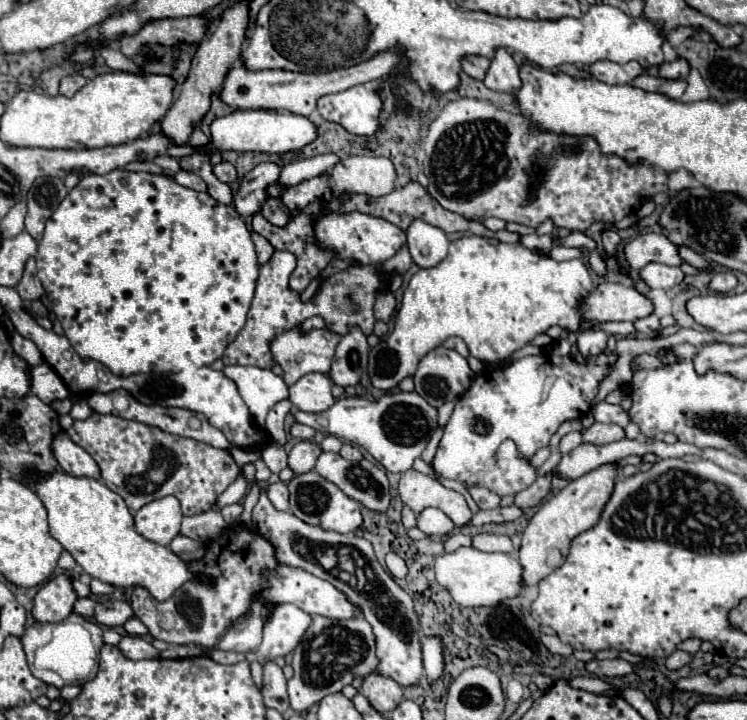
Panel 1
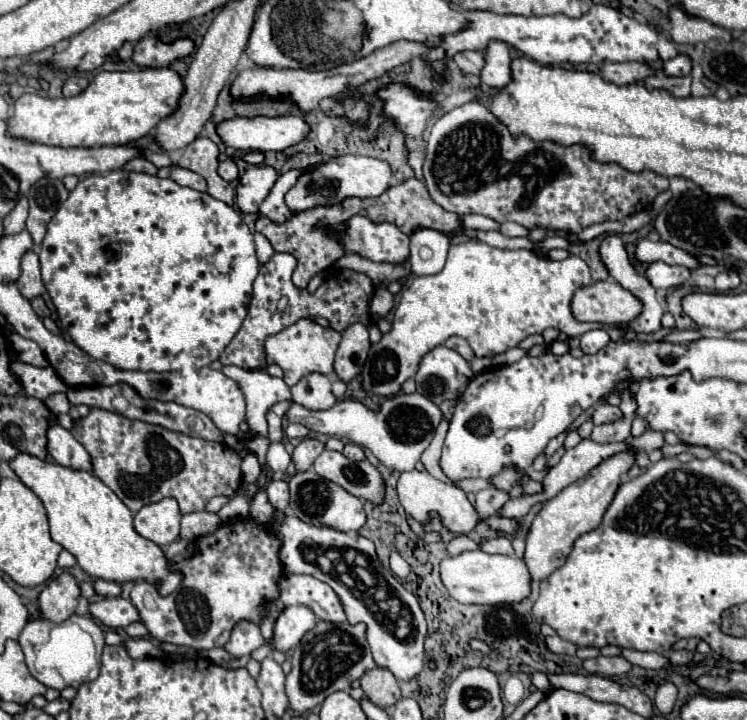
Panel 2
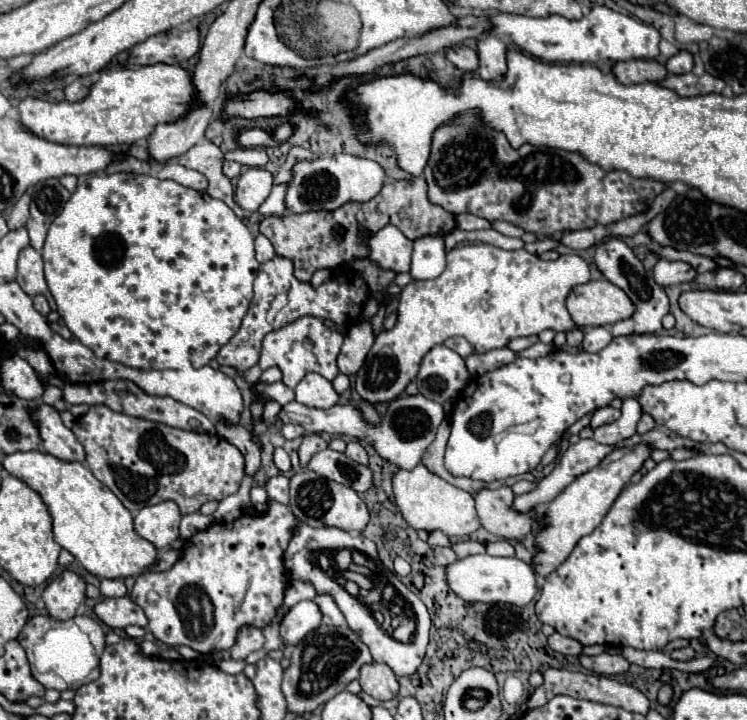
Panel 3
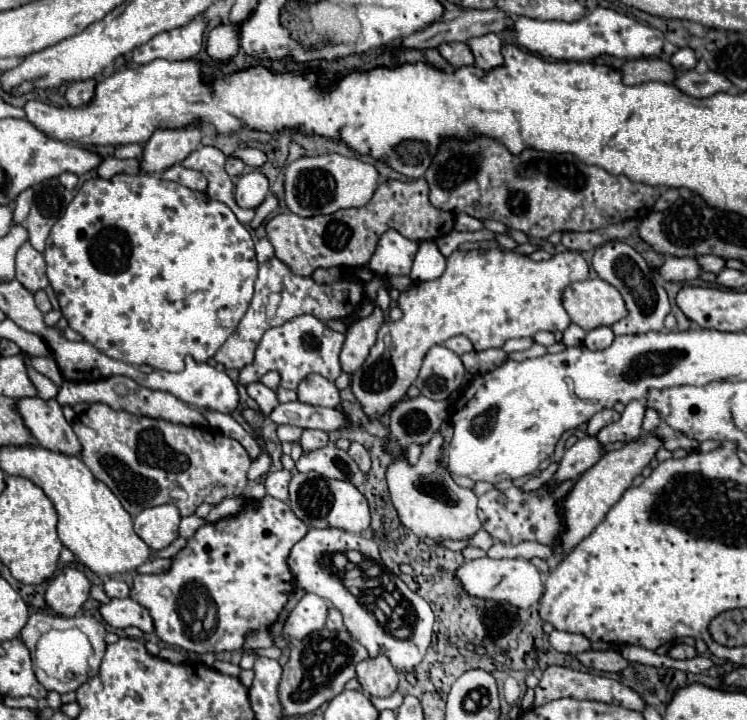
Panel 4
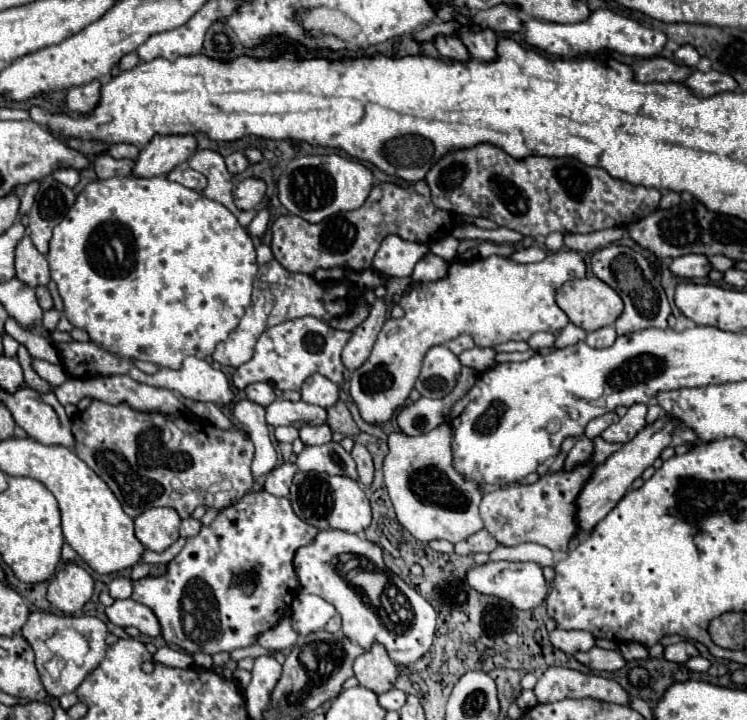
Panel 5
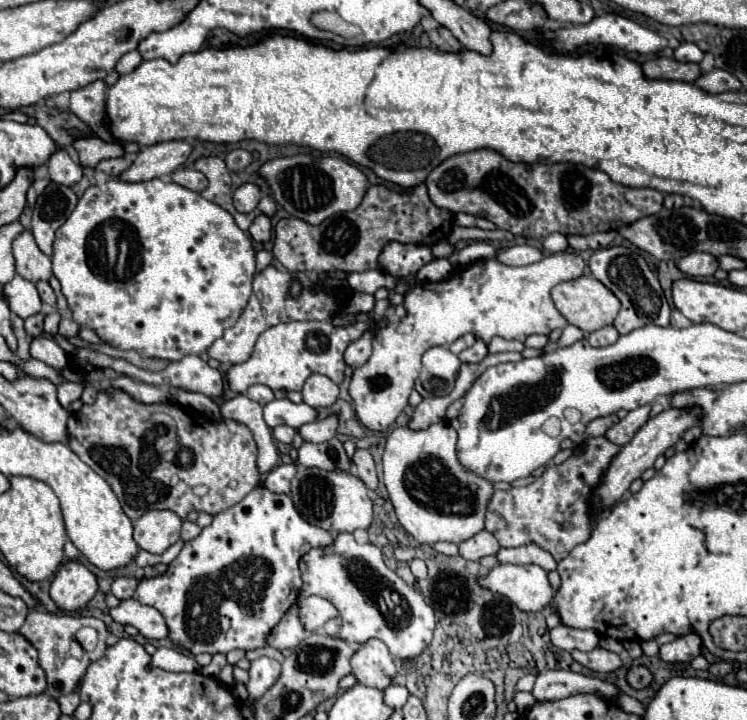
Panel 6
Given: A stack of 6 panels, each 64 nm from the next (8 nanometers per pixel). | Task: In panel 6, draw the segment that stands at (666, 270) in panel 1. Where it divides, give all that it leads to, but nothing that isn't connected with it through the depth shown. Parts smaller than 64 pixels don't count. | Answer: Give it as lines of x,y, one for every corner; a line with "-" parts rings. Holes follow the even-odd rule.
692,252
676,262
682,274
698,278
698,276
712,276
718,270
718,260
706,252

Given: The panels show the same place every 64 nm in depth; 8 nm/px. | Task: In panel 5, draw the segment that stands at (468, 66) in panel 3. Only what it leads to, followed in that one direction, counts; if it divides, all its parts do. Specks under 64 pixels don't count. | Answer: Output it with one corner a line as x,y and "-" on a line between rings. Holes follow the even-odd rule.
438,36
438,40
434,44
436,44
436,48
438,48
442,58
448,58
452,62
466,62
466,60
470,60
468,48
456,36

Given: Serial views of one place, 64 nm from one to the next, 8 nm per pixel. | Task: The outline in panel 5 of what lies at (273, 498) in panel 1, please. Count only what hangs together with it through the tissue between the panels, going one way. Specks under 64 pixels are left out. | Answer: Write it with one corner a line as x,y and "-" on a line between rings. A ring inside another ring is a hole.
284,462
282,466
274,468
268,476
266,476
266,482
264,482
264,490
274,494
274,496
288,496
288,488
292,484
292,478
296,474
296,464
288,464

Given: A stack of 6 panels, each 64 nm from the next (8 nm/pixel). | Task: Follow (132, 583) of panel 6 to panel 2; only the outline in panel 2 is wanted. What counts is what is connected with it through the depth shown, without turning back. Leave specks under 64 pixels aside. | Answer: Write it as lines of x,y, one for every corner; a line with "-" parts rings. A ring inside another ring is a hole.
94,580
94,590
100,596
118,596
120,586
116,582
106,582
106,580

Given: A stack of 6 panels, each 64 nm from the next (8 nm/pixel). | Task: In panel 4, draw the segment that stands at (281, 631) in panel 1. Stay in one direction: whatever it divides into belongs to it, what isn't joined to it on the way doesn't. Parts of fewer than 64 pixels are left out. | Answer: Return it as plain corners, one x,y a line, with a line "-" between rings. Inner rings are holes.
306,594
286,618
282,632
292,640
302,640
310,632
316,632
324,626
326,608
328,608
326,600
314,594

